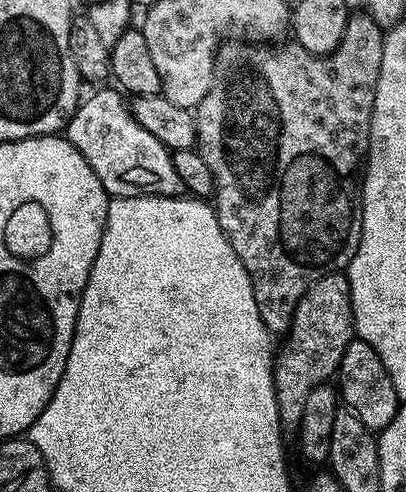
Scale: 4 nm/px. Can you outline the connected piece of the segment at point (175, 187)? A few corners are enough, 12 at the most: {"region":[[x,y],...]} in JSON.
{"region":[[117,87],[66,121],[111,197],[183,195],[171,149]]}

